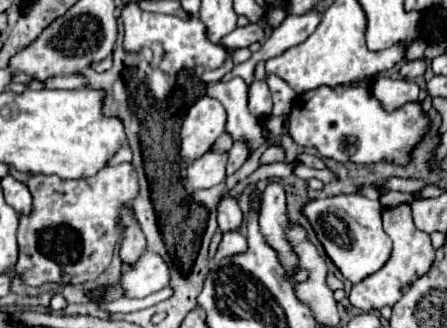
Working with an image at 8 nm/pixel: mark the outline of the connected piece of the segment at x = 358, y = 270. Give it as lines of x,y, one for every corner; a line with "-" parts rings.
360,193
336,195
328,199
310,201
304,207
304,213
310,219
328,257
348,281
360,283
368,275
382,269
384,263
390,259
392,241
382,229
382,207
378,201
370,201

